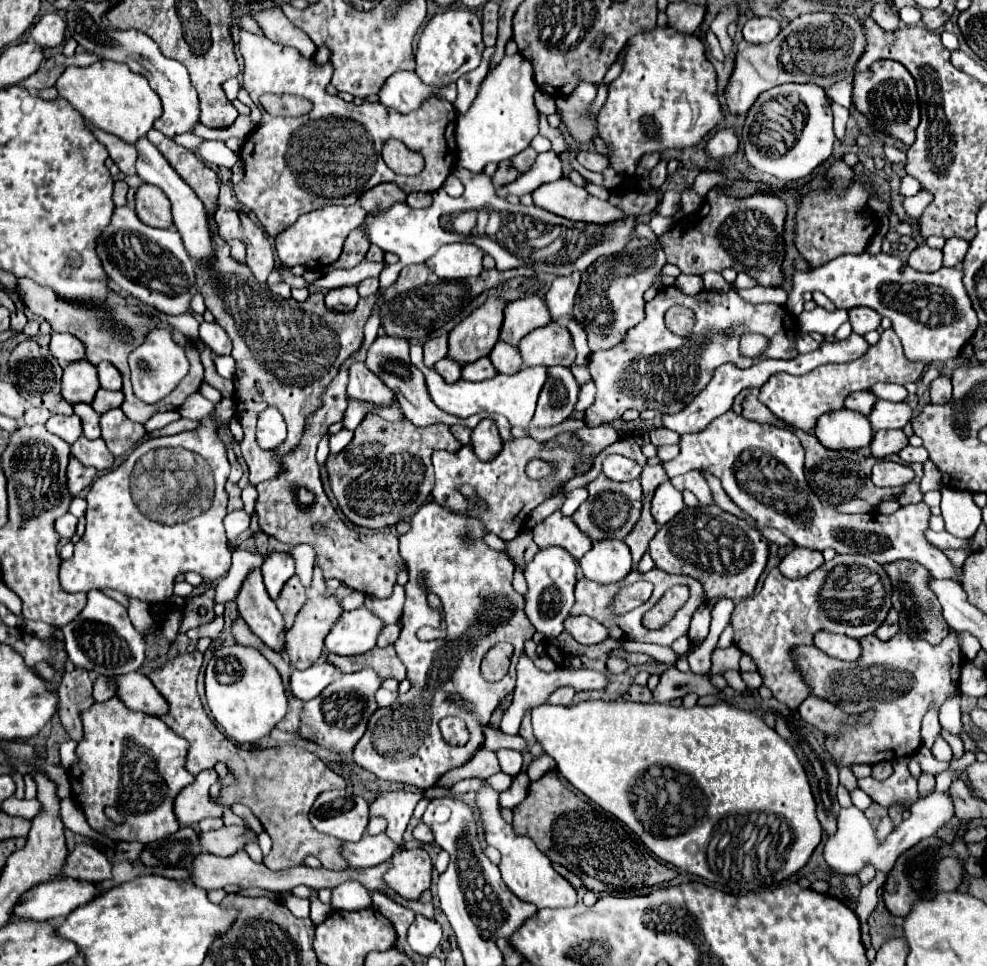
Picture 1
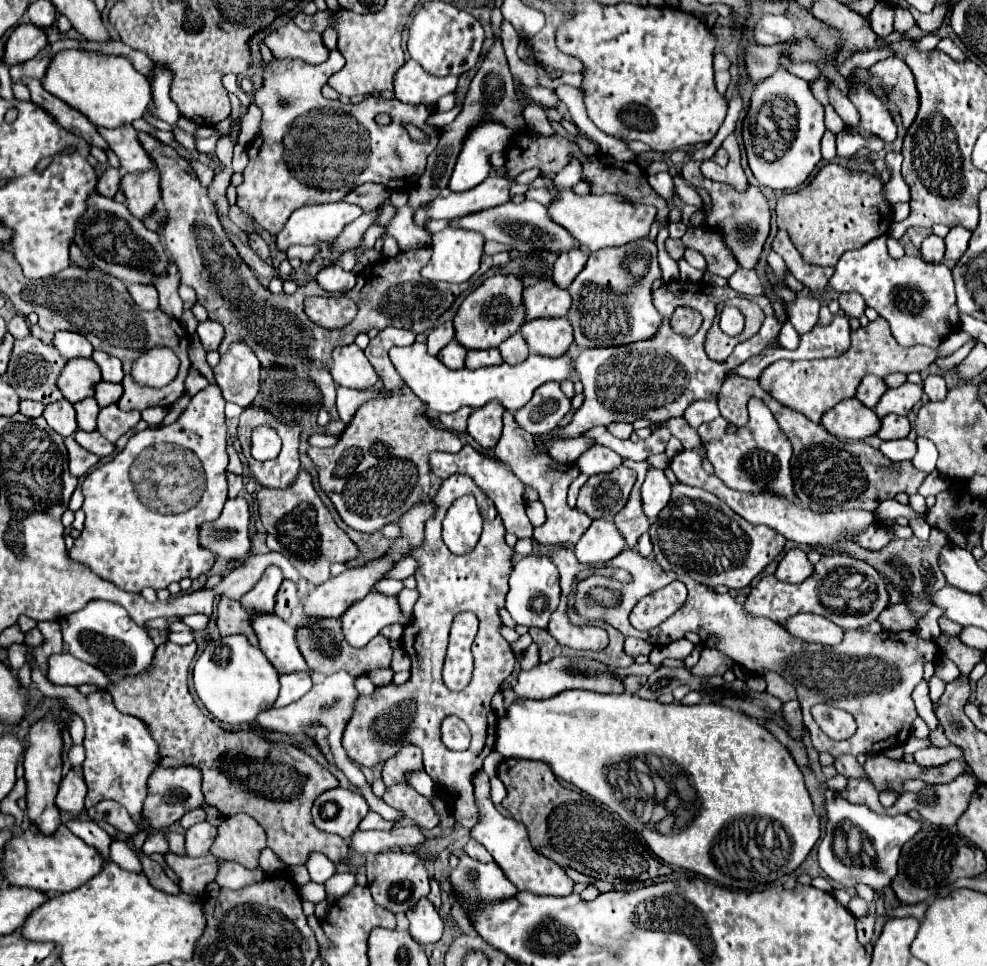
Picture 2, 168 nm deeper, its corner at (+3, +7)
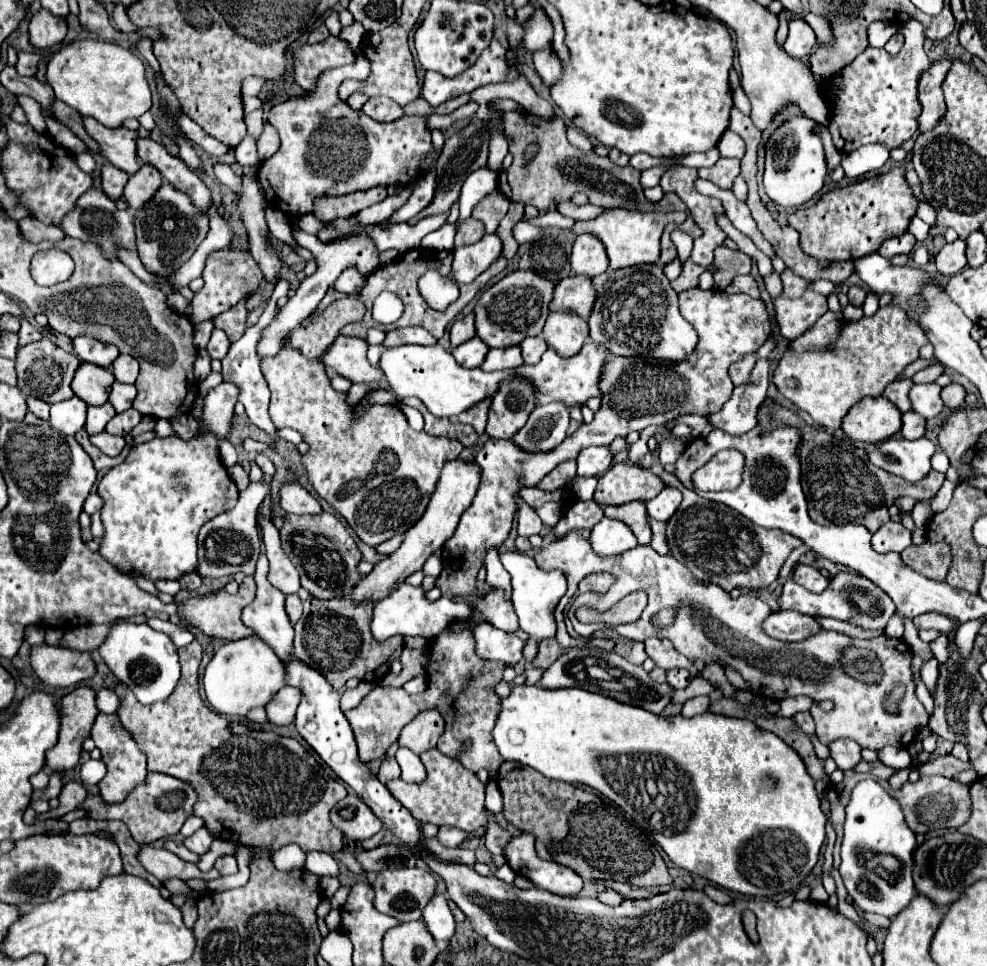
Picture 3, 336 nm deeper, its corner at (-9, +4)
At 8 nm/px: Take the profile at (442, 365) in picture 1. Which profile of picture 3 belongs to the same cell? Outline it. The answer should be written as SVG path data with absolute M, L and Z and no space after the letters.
M475 337L467 343L461 343L451 353L453 353L453 357L457 359L459 365L463 365L467 369L473 369L473 367L481 367L481 363L485 361L487 351L489 351L489 347L479 337Z

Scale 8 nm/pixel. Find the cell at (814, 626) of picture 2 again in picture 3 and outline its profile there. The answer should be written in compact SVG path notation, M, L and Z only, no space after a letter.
M789 609L789 611L773 611L763 621L761 629L773 639L799 641L799 639L807 639L809 635L815 635L815 631L821 627L813 617Z

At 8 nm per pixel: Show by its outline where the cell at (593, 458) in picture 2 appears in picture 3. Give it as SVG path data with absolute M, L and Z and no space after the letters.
M585 447L577 457L577 475L597 477L603 475L613 463L613 457L607 447Z

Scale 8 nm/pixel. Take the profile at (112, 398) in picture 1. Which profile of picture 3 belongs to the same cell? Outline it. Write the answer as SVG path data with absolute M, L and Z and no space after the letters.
M115 381L111 395L109 395L109 403L115 407L117 413L121 413L121 411L127 411L133 405L135 395L137 395L135 385L125 385L125 383Z

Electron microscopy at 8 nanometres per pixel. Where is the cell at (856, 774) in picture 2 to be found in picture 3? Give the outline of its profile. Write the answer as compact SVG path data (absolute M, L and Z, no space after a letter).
M835 739L829 743L829 755L833 757L839 769L847 771L861 761L861 747L851 739Z

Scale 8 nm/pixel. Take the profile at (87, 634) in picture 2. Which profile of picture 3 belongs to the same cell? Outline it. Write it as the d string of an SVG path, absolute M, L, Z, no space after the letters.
M125 621L125 623L113 625L109 631L109 637L99 647L99 655L105 659L111 673L123 685L127 685L135 693L137 701L143 705L165 701L179 681L177 647L165 633L159 633L145 623L135 625Z

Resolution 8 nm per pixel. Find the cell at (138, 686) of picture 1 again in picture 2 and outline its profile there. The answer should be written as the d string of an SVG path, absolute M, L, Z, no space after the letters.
M63 652L61 656L51 656L49 680L59 686L77 686L77 688L83 684L95 684L101 690L107 690L109 684L113 684L105 672L87 662L75 660L67 652Z

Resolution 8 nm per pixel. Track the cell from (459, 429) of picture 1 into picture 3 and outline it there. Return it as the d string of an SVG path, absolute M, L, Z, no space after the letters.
M491 397L479 401L475 407L463 411L461 415L455 415L451 417L453 423L469 423L475 427L475 431L481 435L485 431L485 425L487 425L487 411L489 411L489 405L491 405Z

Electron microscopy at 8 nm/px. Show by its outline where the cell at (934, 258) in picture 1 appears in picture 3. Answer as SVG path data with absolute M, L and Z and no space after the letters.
M957 239L953 243L947 243L937 255L935 255L935 265L941 275L957 275L961 269L967 267L967 257L965 257L965 241Z

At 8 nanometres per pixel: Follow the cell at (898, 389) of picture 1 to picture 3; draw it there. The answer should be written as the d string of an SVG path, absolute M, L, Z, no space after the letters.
M935 363L935 365L929 365L925 369L921 369L919 373L915 373L913 377L913 383L933 383L941 373L945 371L945 367L941 363Z

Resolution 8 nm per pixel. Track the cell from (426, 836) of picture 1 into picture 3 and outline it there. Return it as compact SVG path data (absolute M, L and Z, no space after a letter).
M437 747L423 751L419 757L427 769L427 779L421 783L405 783L403 779L387 781L387 789L391 791L391 795L421 823L433 823L437 827L449 825L465 831L485 829L485 785L477 779L477 775L465 769L457 759L443 755Z

